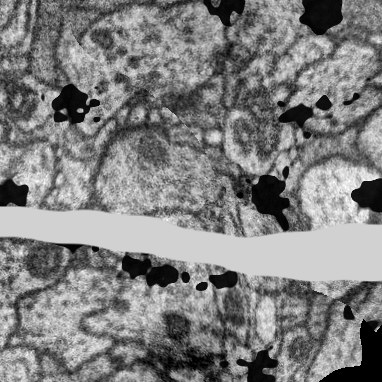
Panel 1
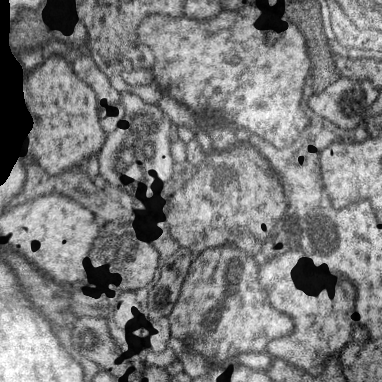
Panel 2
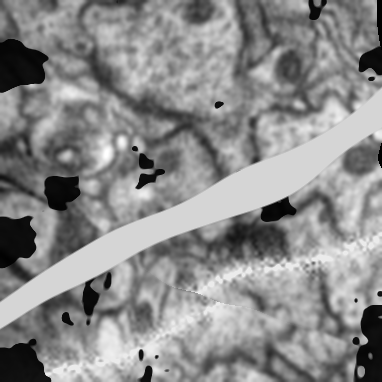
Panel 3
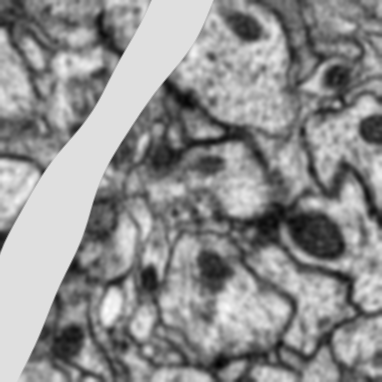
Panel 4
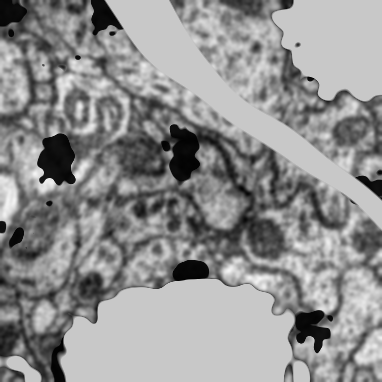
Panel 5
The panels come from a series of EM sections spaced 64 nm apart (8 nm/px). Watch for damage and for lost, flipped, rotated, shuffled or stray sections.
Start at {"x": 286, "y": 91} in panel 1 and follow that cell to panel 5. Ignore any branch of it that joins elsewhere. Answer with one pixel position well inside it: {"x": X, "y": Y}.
{"x": 44, "y": 92}

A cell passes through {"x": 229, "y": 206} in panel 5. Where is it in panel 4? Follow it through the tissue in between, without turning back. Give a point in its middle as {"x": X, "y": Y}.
{"x": 223, "y": 169}

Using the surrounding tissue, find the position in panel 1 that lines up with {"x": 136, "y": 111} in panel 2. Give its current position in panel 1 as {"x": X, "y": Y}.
{"x": 253, "y": 85}

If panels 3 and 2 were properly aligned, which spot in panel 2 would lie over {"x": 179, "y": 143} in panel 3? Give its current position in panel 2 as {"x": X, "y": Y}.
{"x": 240, "y": 154}

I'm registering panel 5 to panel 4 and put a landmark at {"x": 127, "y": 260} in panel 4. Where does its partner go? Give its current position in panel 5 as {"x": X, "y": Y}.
{"x": 60, "y": 276}

